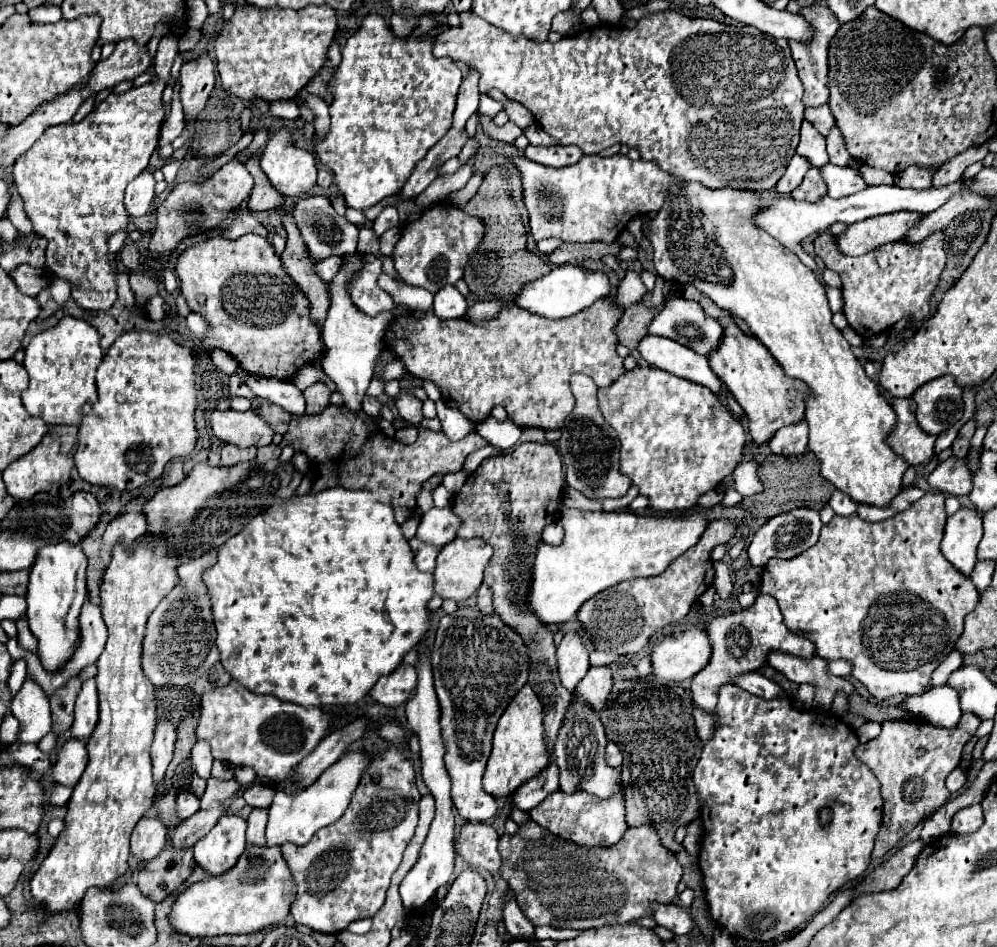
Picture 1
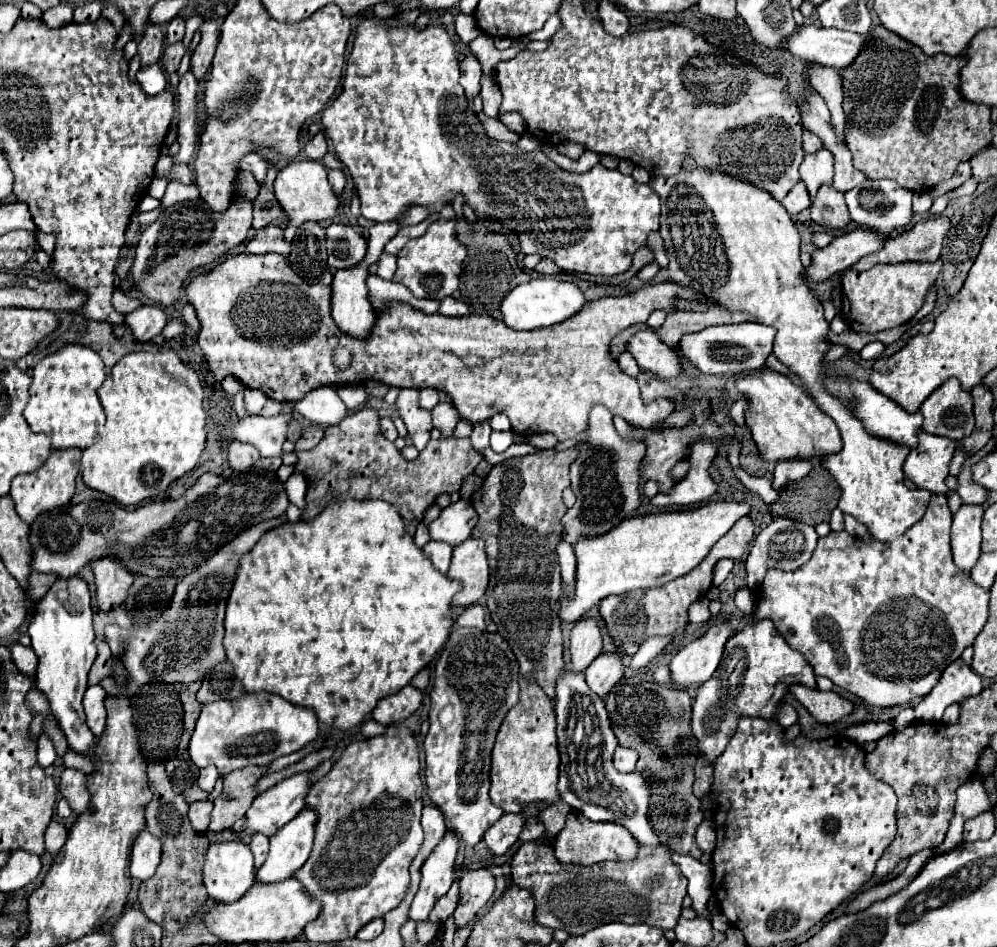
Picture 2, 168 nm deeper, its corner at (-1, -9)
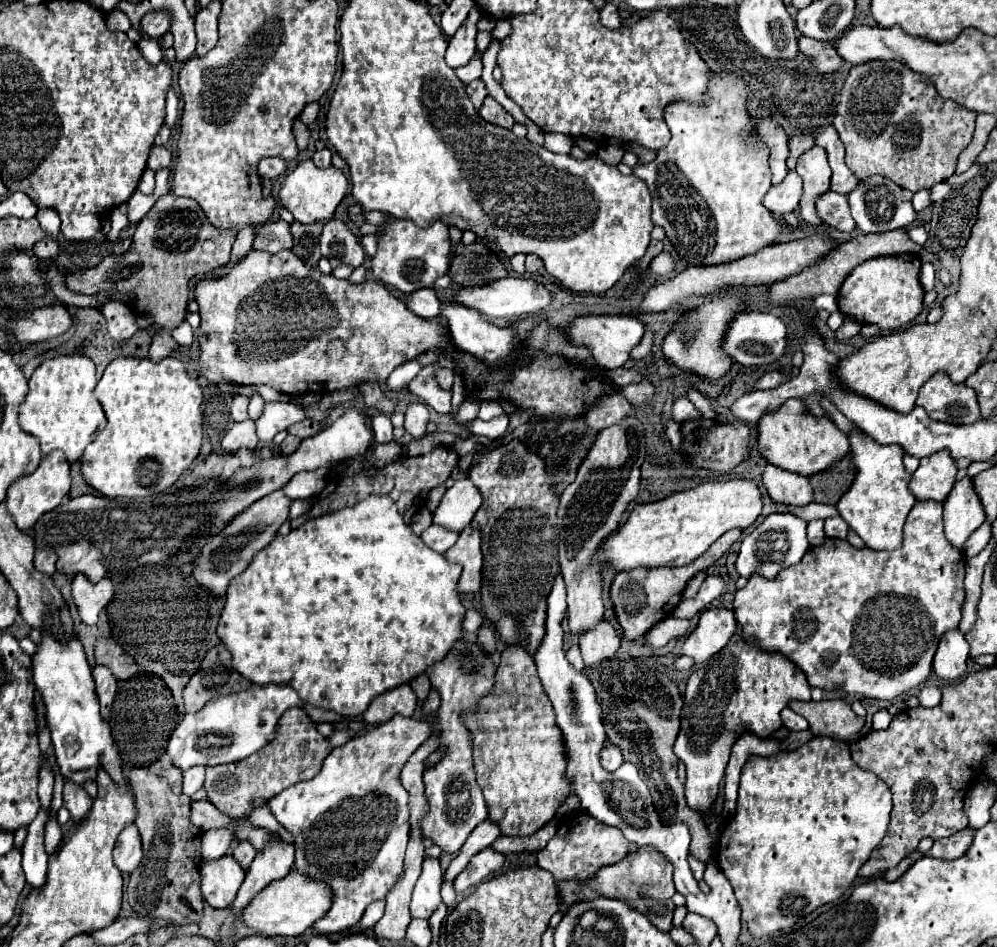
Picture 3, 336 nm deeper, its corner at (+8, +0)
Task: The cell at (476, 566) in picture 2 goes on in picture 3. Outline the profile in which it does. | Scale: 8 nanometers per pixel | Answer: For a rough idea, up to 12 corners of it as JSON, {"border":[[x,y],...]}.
{"border":[[466,527],[446,551],[464,567],[460,593],[478,593],[482,583],[480,529]]}

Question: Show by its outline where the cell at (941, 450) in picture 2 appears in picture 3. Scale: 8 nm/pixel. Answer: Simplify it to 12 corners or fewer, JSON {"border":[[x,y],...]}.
{"border":[[948,451],[922,457],[910,491],[916,501],[946,501],[956,483]]}

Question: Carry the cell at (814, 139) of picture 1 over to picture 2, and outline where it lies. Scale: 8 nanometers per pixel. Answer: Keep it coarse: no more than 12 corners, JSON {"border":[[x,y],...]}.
{"border":[[805,154],[799,174],[813,198],[833,180],[833,154]]}

